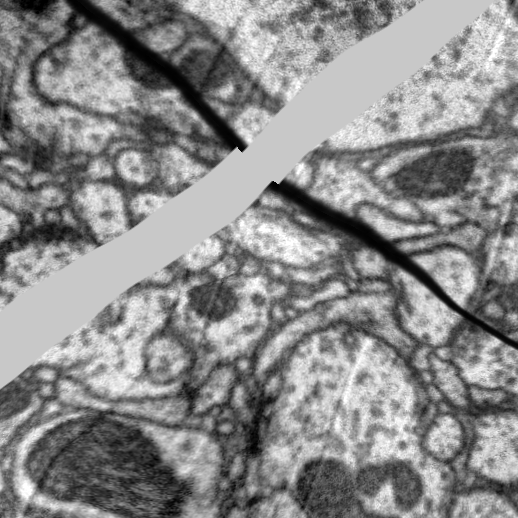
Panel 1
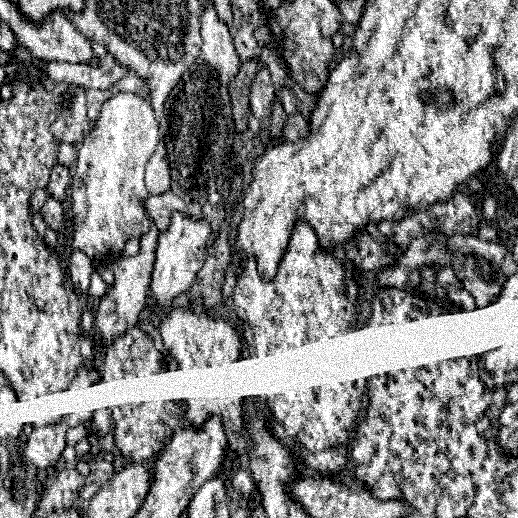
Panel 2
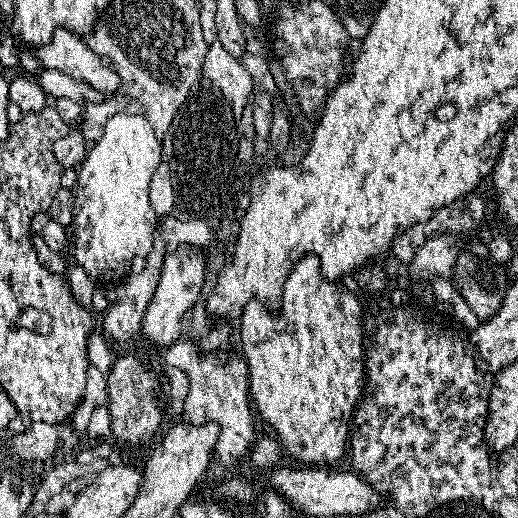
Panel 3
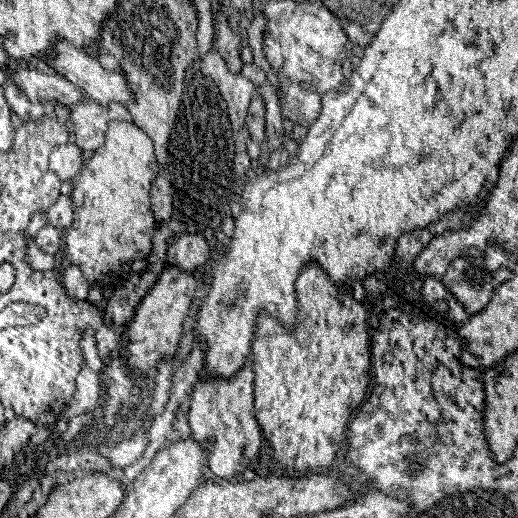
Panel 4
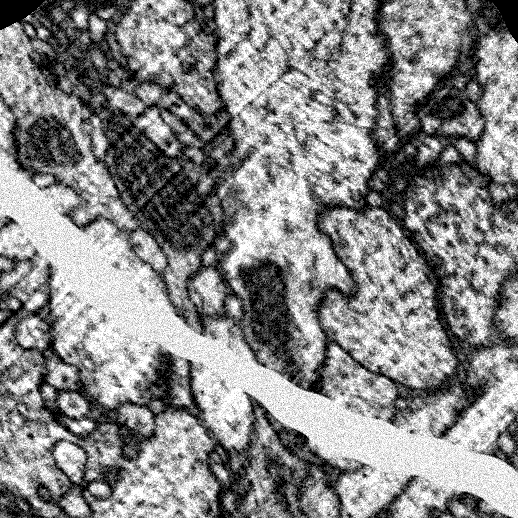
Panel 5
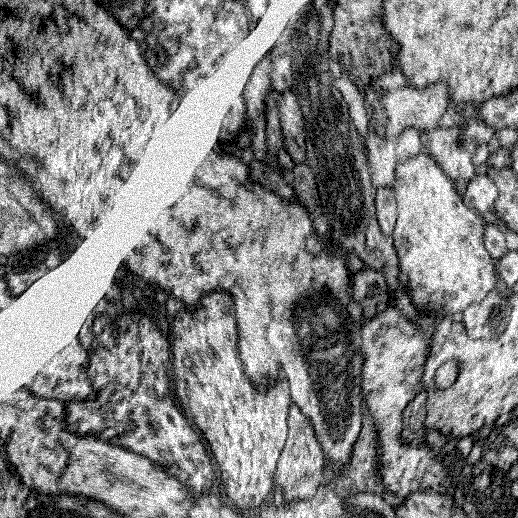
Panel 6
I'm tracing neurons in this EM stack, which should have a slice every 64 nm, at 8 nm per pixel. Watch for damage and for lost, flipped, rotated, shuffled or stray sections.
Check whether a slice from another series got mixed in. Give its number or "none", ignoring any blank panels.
1

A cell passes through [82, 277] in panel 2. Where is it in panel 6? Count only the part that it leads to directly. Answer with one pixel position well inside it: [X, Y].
[486, 320]

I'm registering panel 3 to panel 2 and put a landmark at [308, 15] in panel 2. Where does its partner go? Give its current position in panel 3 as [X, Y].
[312, 34]

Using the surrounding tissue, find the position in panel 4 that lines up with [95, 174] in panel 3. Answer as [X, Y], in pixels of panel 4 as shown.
[96, 180]

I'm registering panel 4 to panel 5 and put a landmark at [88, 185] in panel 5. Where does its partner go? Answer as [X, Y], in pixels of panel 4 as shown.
[153, 102]

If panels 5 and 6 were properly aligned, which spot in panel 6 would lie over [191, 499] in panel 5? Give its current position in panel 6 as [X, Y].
[466, 404]

